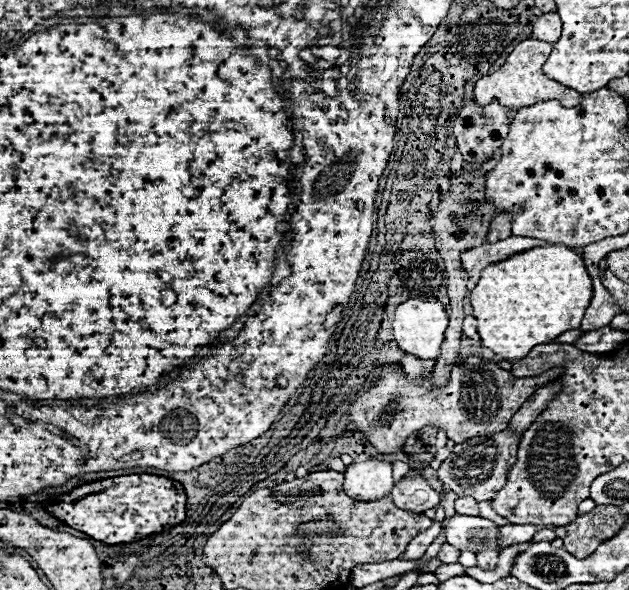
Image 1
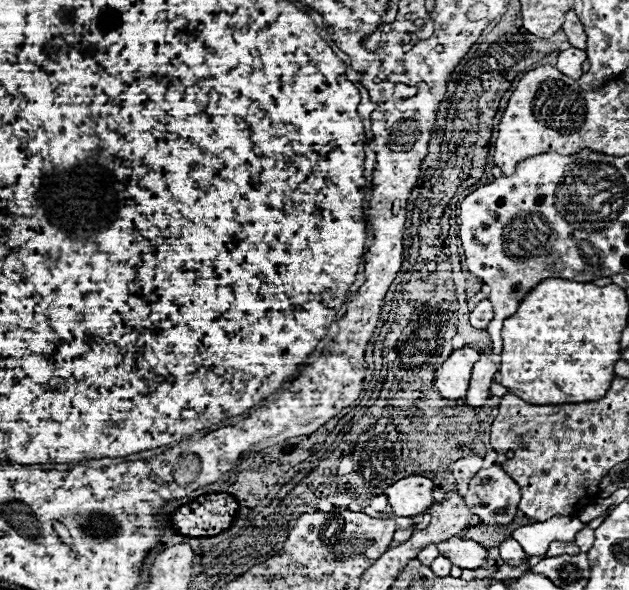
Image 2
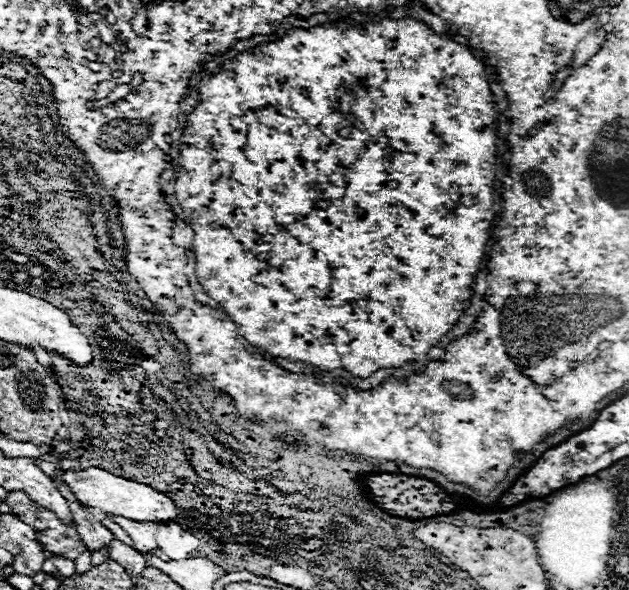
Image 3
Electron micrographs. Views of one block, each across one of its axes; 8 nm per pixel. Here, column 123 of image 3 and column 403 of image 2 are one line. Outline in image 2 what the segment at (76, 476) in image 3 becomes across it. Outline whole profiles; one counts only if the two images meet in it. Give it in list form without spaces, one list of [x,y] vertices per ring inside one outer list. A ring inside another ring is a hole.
[[[408,476],[386,488],[388,502],[396,516],[412,518],[434,504],[432,480],[424,476]]]

